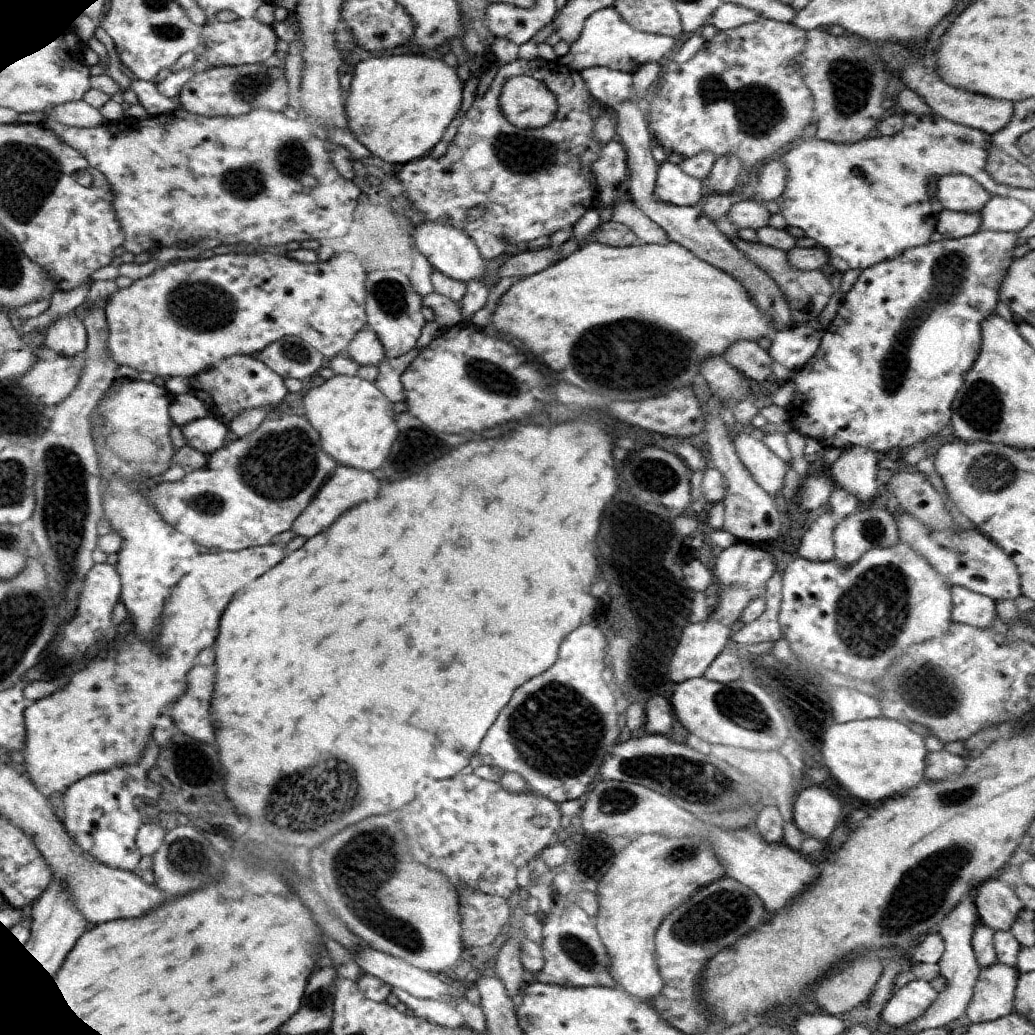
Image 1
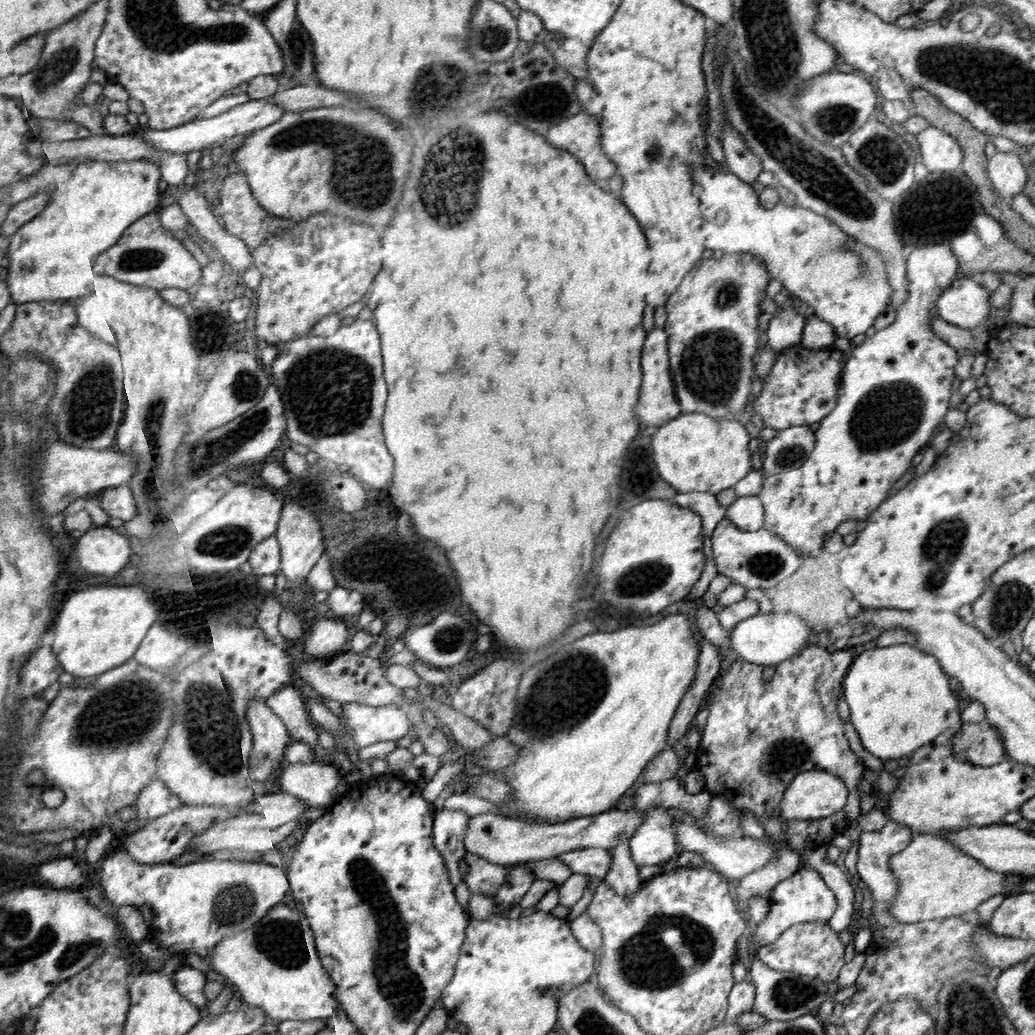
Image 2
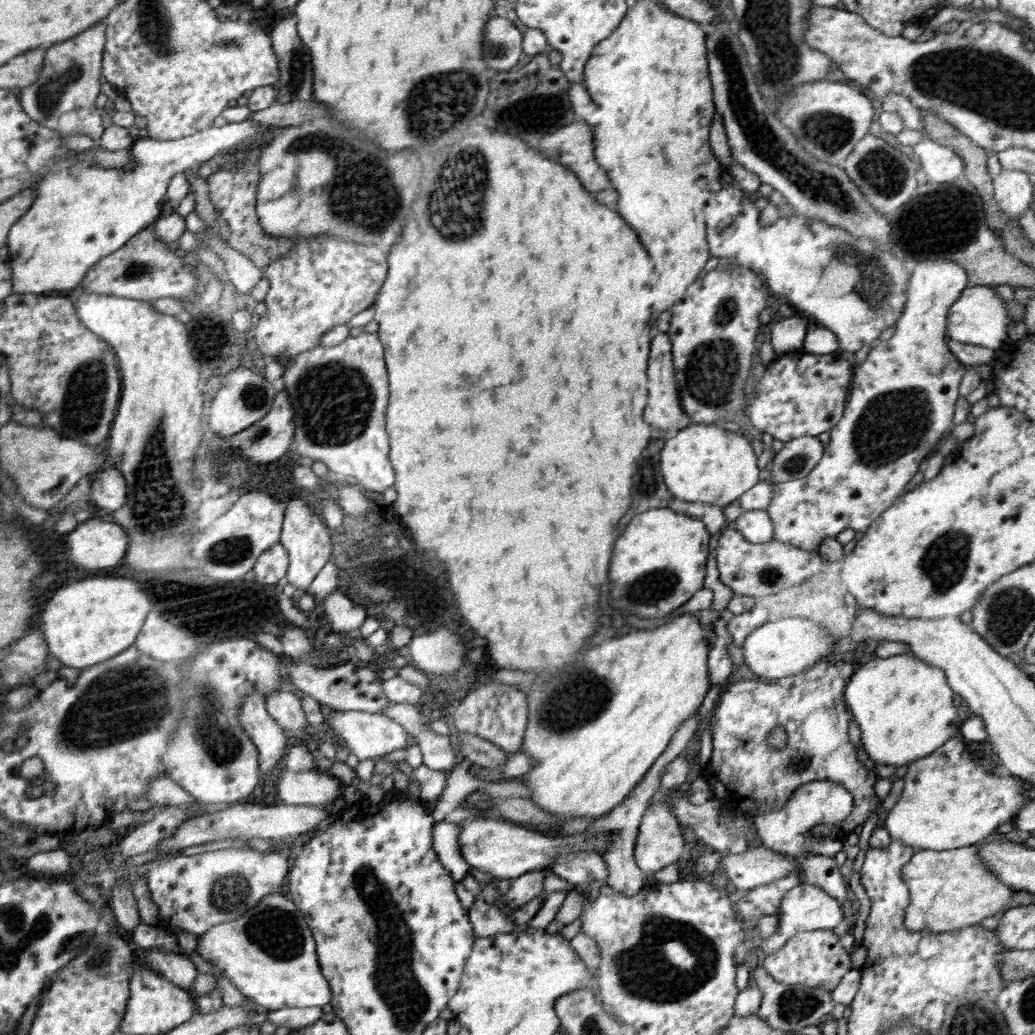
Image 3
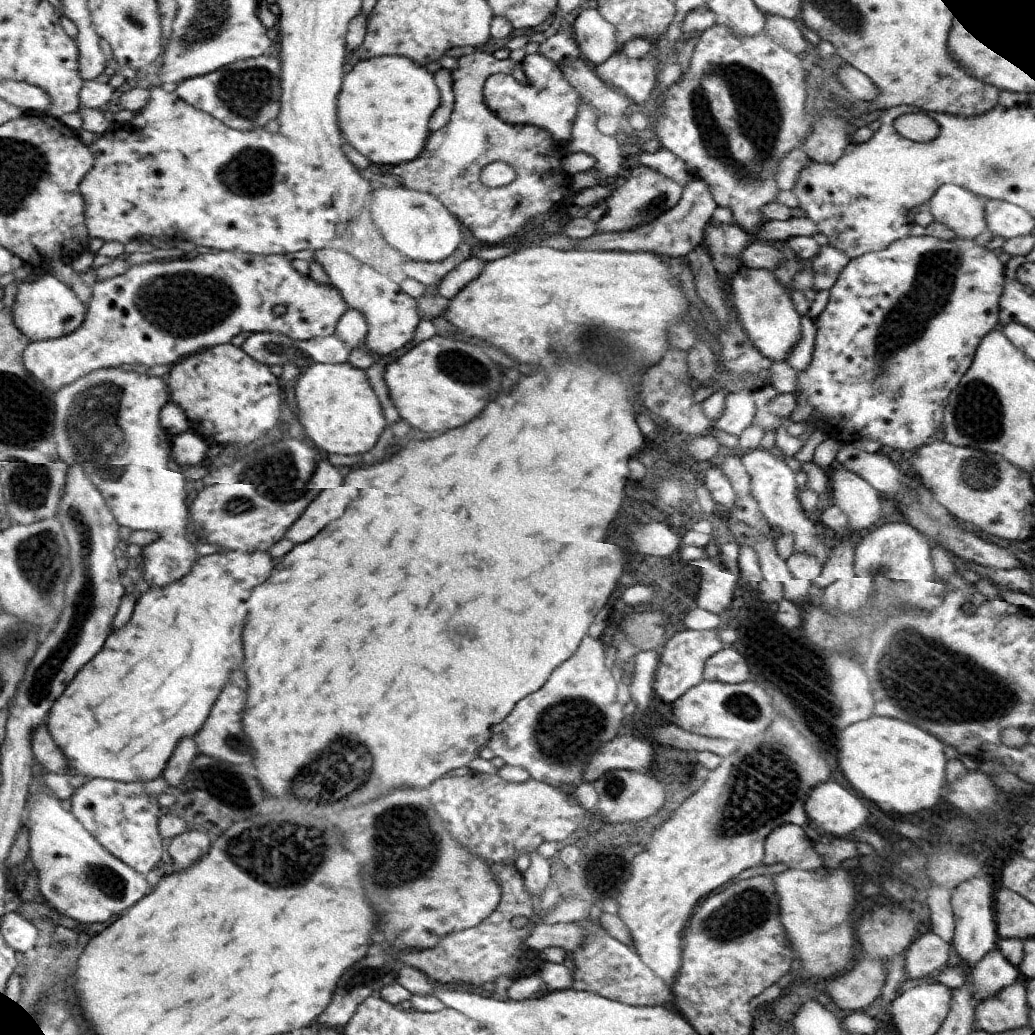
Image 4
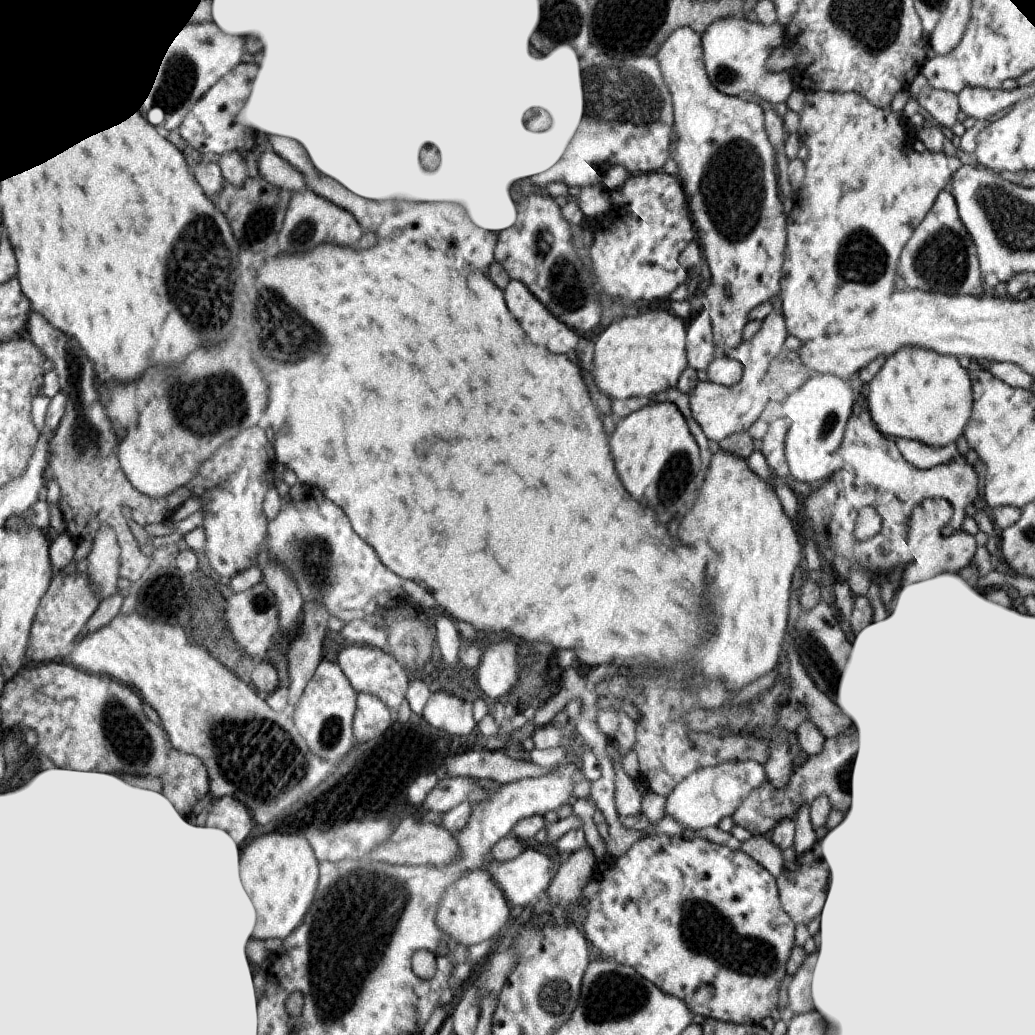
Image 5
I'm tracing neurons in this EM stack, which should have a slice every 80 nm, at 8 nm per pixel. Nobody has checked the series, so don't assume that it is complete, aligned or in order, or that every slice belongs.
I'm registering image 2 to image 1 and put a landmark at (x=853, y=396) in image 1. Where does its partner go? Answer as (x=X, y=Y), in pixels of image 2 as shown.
(x=376, y=836)

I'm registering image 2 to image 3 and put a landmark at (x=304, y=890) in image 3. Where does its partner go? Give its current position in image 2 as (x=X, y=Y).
(x=301, y=880)

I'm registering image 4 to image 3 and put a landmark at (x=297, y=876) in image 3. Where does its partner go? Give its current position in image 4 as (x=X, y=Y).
(x=922, y=434)

